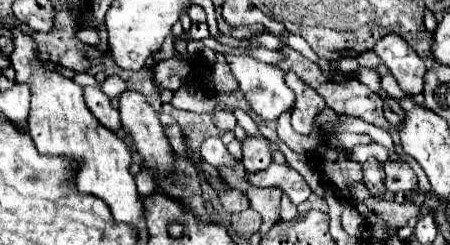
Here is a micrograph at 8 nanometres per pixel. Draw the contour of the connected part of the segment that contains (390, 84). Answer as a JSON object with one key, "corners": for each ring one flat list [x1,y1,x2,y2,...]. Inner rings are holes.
{"corners":[[385,75,385,77,381,79,381,87,383,87,383,91,385,91,389,97,393,97,393,99,399,99,399,97,405,95,405,93,401,93,401,87,399,87,397,81,393,79,393,75]]}

